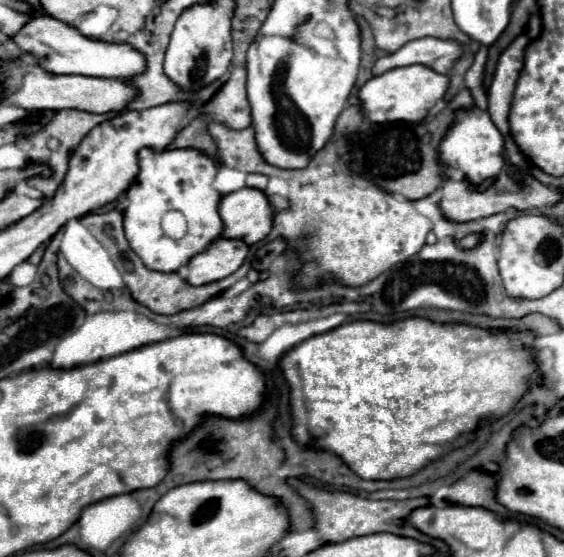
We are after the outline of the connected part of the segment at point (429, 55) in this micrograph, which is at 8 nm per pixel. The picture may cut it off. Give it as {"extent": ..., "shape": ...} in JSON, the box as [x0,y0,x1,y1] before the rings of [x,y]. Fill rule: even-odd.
{"extent":[374,38,464,74],"shape":[[[420,38],[404,44],[398,52],[380,58],[374,66],[374,74],[382,74],[392,68],[426,64],[436,72],[448,74],[454,62],[462,56],[464,46],[456,40],[440,40],[440,38]]]}

